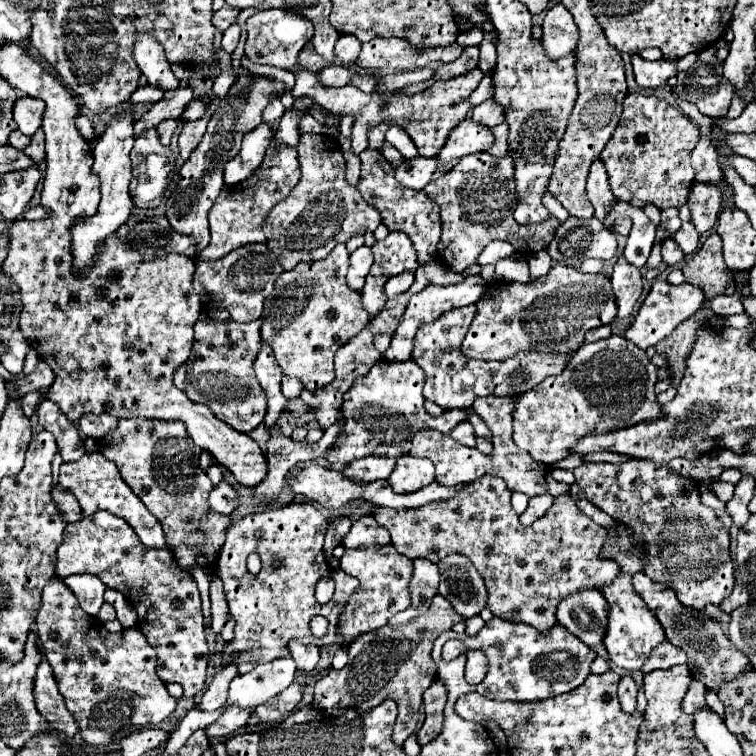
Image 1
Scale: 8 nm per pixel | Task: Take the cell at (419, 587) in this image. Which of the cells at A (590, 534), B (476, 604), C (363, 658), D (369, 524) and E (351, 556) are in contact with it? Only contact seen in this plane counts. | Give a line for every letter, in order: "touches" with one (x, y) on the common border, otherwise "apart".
A: touches (425, 558)
B: touches (439, 576)
C: touches (416, 616)
D: apart
E: touches (409, 594)

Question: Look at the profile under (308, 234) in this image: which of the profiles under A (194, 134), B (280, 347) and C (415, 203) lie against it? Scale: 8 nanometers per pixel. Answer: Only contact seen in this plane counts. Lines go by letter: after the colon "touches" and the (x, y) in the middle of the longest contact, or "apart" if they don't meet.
A: apart
B: touches (316, 260)
C: touches (369, 203)

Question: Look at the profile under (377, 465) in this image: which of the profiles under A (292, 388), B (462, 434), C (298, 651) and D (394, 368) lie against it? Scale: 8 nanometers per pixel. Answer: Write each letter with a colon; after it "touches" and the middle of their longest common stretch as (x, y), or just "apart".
A: apart
B: apart
C: apart
D: touches (381, 455)

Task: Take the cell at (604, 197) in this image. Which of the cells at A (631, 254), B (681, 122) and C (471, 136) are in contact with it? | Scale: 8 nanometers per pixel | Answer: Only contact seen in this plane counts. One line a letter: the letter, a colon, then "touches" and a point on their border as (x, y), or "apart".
A: touches (609, 211)
B: touches (607, 179)
C: apart

